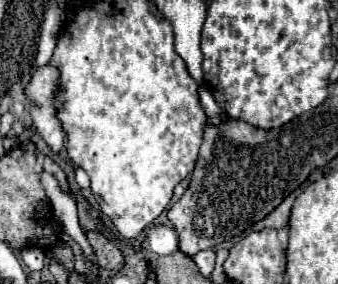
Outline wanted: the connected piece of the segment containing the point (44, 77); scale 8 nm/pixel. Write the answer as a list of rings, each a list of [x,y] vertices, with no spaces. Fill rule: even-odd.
[[[53,66],[35,68],[35,74],[27,86],[27,96],[31,100],[33,126],[53,152],[59,152],[65,142],[65,132],[61,128],[61,122],[57,120],[55,106],[53,106],[57,78],[59,78],[59,72]]]

